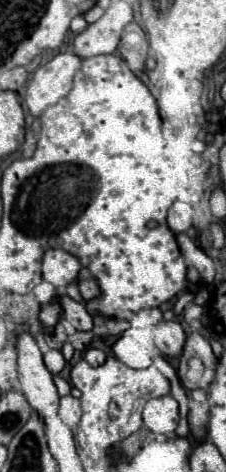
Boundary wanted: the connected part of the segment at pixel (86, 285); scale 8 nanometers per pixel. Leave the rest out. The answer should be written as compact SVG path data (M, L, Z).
M81 280L81 294L85 300L93 300L101 296L101 288L95 280Z

